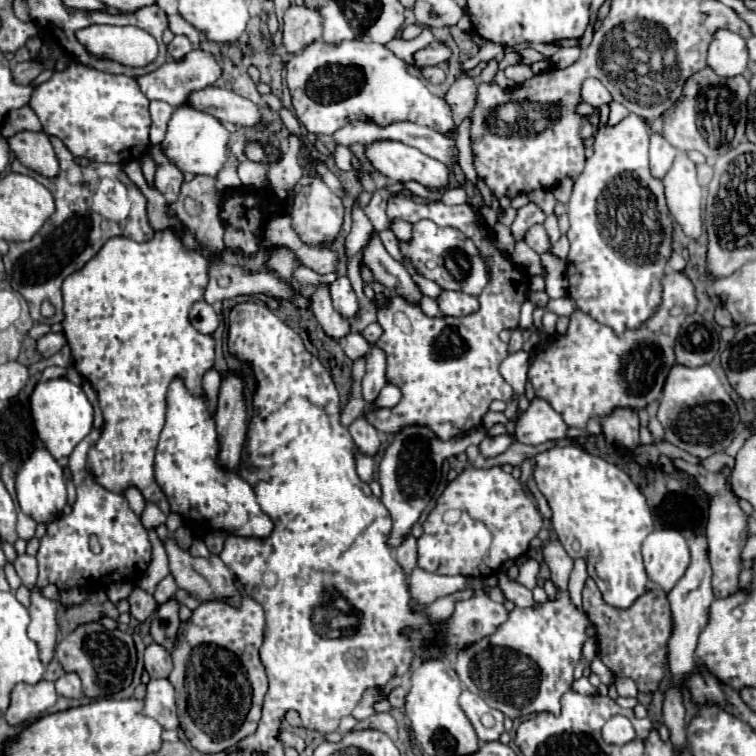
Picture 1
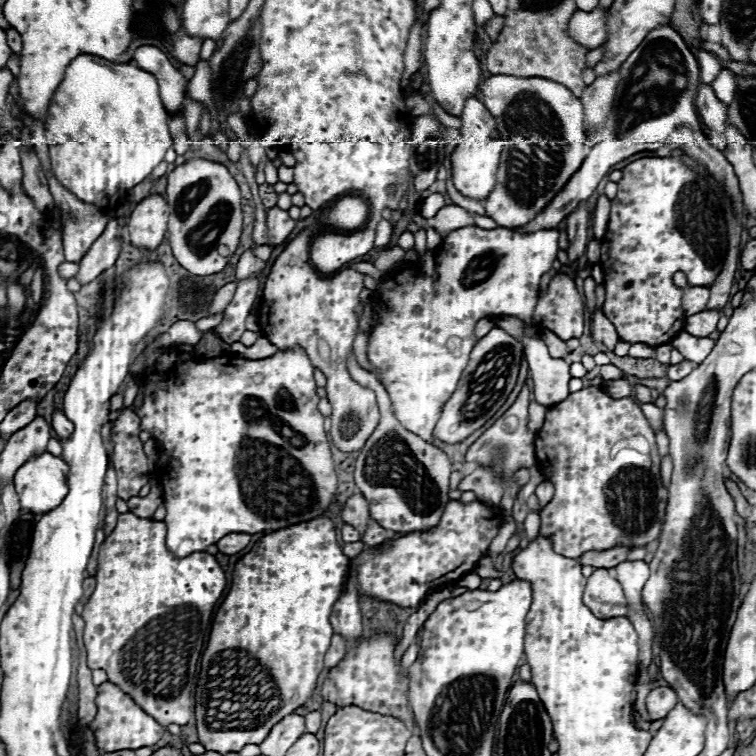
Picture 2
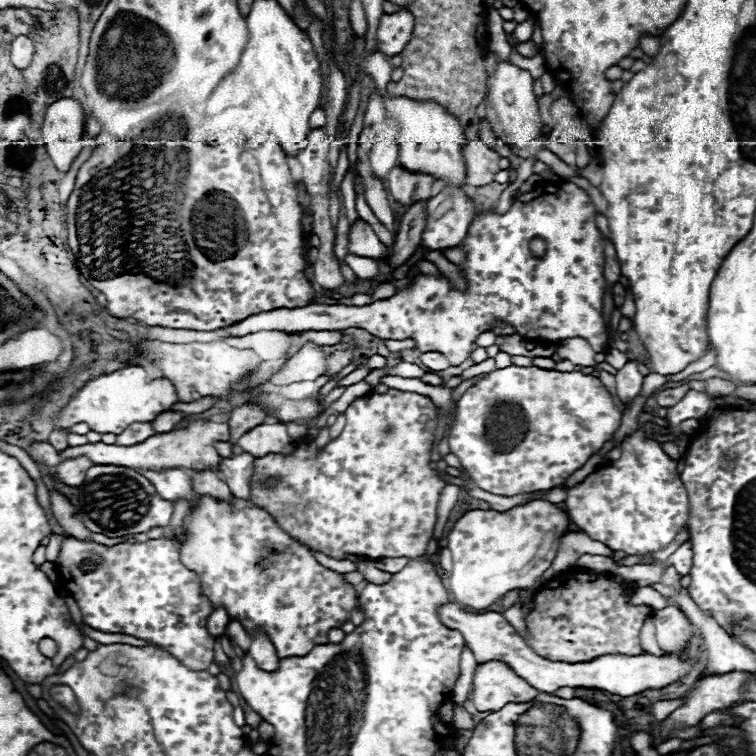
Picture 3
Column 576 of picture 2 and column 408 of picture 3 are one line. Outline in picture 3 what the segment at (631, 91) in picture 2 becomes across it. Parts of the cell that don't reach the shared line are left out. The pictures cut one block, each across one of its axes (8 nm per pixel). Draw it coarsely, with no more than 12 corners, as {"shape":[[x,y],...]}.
{"shape":[[400,164],[388,174],[394,200],[412,206],[432,196],[430,174]]}

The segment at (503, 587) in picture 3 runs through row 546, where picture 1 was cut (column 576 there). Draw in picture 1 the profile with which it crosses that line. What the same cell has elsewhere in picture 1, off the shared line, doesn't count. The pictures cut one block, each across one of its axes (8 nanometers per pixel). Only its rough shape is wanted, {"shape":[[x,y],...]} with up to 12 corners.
{"shape":[[574,446],[534,482],[570,558],[610,606],[648,590],[650,508],[618,466]]}

